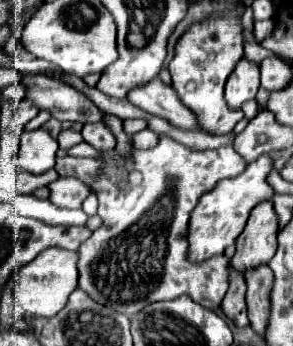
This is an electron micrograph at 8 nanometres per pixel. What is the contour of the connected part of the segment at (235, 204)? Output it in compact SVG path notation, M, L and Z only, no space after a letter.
M263 155L255 163L249 163L241 175L219 181L217 189L211 189L209 193L201 195L201 201L197 203L189 219L187 259L191 263L203 263L203 261L209 261L211 257L223 255L223 251L235 243L235 239L239 237L239 233L243 231L247 223L249 211L257 203L273 197L273 189L265 183L271 169L273 169L273 161L267 155Z

